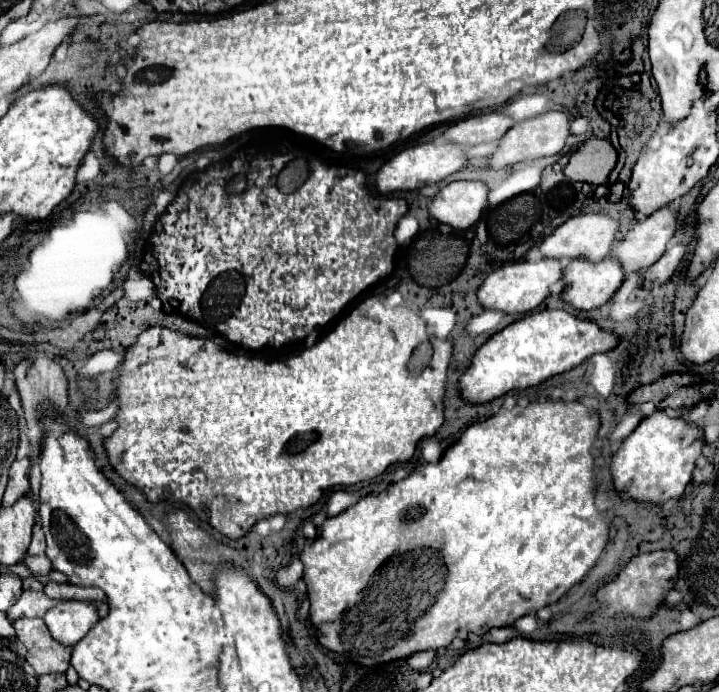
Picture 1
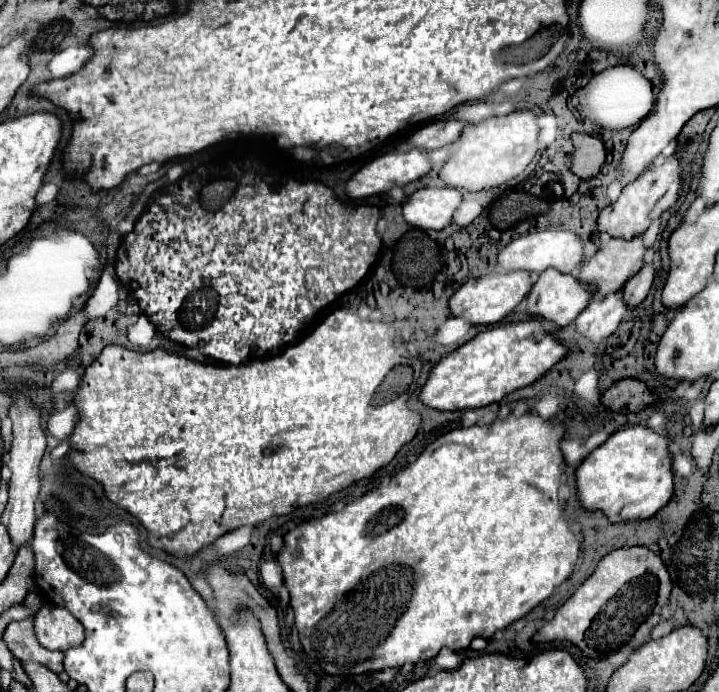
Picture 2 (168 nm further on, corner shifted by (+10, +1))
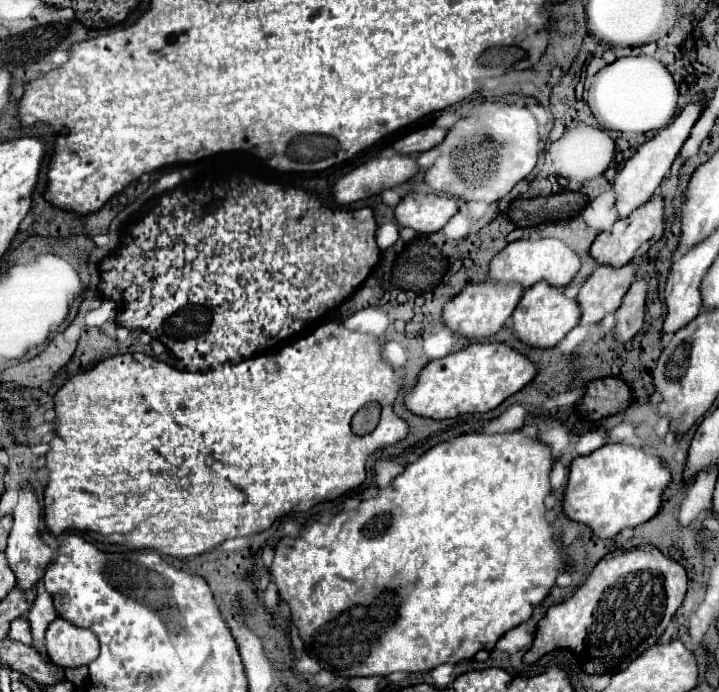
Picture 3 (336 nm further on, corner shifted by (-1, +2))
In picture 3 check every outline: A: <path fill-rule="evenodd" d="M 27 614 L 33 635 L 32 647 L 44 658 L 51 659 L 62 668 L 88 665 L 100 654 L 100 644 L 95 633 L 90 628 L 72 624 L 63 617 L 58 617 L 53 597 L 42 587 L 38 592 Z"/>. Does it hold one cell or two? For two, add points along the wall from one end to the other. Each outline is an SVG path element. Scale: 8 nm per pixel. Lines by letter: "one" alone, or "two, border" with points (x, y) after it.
A: two, border (57, 617), (50, 622), (44, 632), (44, 644), (48, 657)

